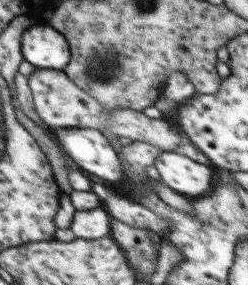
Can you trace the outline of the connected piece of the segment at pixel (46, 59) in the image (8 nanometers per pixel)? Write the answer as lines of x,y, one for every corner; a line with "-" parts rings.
46,22
23,32
21,52
34,67
55,70
63,70
72,56
67,39

